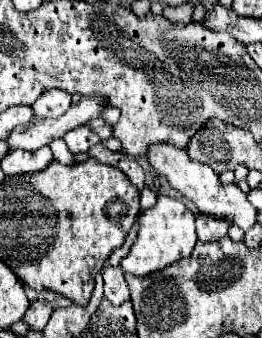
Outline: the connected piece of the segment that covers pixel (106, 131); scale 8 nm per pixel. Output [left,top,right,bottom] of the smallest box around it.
[87,119,113,139]

